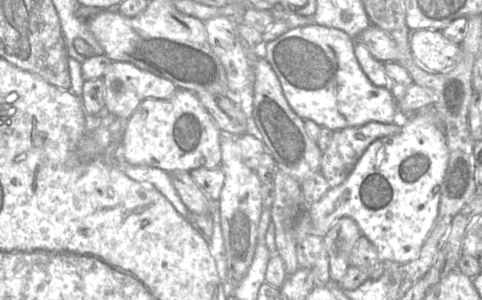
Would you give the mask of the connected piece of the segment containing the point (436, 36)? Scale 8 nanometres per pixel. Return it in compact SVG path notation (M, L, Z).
M421 29L412 32L410 48L416 63L425 71L443 73L460 56L460 44L444 37L441 30Z

